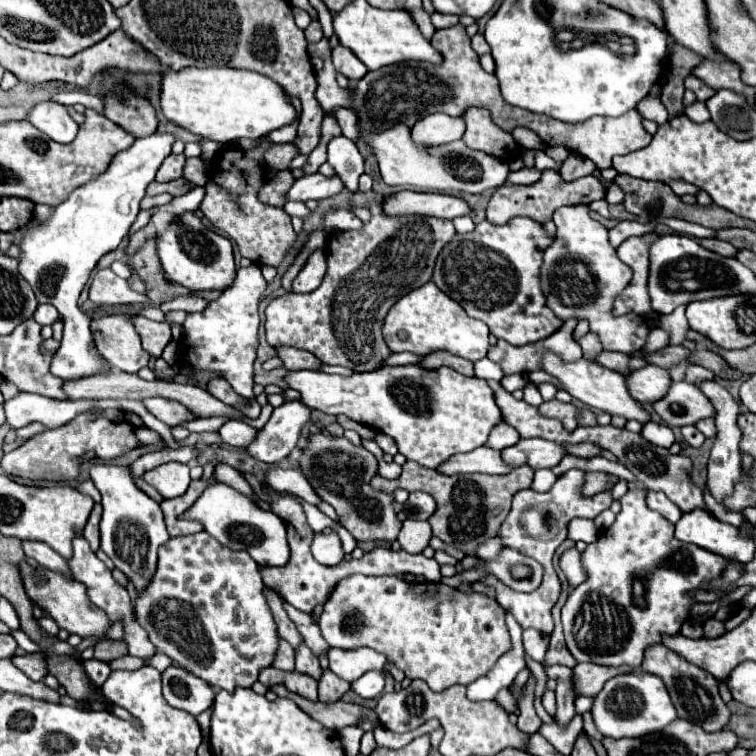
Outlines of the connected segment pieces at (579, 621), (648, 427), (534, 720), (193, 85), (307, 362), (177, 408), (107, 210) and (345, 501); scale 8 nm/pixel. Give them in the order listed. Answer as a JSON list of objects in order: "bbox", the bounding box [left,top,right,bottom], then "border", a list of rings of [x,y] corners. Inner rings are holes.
[{"bbox":[562,486,726,670],"border":[[[638,486],[636,490],[628,490],[628,492],[620,498],[622,510],[618,512],[614,524],[612,524],[608,530],[604,530],[604,534],[602,534],[596,542],[588,544],[586,550],[582,552],[582,556],[580,556],[582,568],[586,570],[586,580],[570,592],[566,604],[562,606],[562,626],[564,626],[566,646],[568,646],[568,650],[572,652],[572,656],[576,658],[576,662],[594,662],[594,664],[616,666],[616,668],[618,668],[618,666],[628,666],[628,668],[632,668],[632,670],[638,670],[640,664],[642,664],[642,656],[644,656],[644,648],[646,648],[646,646],[658,644],[658,642],[660,642],[660,634],[678,634],[678,632],[680,632],[682,622],[688,618],[688,608],[690,608],[690,604],[694,602],[694,600],[688,598],[686,594],[692,592],[692,590],[706,590],[706,588],[708,588],[708,582],[714,580],[714,578],[718,578],[718,576],[722,574],[722,568],[726,566],[726,558],[722,558],[722,556],[718,556],[718,554],[712,554],[710,550],[704,550],[704,548],[700,548],[700,546],[686,544],[686,542],[678,542],[678,540],[674,538],[674,524],[670,524],[666,518],[662,518],[662,514],[650,510],[650,508],[646,506],[644,496],[646,496],[644,486]]]},{"bbox":[640,422,674,448],"border":[[[648,422],[644,424],[642,432],[640,432],[648,442],[656,442],[658,446],[670,448],[674,442],[674,432],[670,430],[670,426],[666,424],[656,424],[656,422]]]},{"bbox":[518,674,542,734],"border":[[[531,674],[527,680],[520,698],[518,698],[518,704],[520,704],[520,714],[518,714],[518,728],[524,730],[524,732],[530,732],[534,734],[540,726],[542,726],[542,720],[538,718],[536,710],[534,710],[534,690],[535,679]]]},{"bbox":[160,68,298,144],"border":[[[166,68],[162,72],[160,110],[162,114],[188,132],[228,144],[238,138],[260,138],[276,128],[282,128],[298,118],[280,84],[268,76],[234,70],[234,68]]]},{"bbox":[278,346,322,370],"border":[[[282,346],[278,348],[278,356],[282,358],[286,370],[320,370],[322,366],[322,362],[314,358],[314,354],[310,354],[308,350]]]},{"bbox":[142,396,196,426],"border":[[[154,396],[154,398],[144,398],[142,404],[146,406],[146,410],[156,416],[158,420],[162,420],[164,424],[168,426],[178,426],[180,422],[186,422],[186,420],[194,420],[196,416],[192,412],[188,412],[186,406],[182,406],[180,402],[174,402],[174,400],[166,400],[166,398],[160,398],[160,396]]]},{"bbox":[20,134,174,380],"border":[[[150,134],[138,138],[130,148],[118,152],[108,170],[98,178],[78,186],[56,212],[42,224],[30,228],[20,242],[20,274],[32,286],[38,302],[48,302],[58,308],[64,322],[64,338],[60,348],[52,356],[50,372],[62,380],[78,380],[92,374],[106,374],[108,362],[92,346],[90,318],[78,308],[78,296],[90,278],[100,256],[114,250],[128,234],[130,224],[136,220],[140,200],[146,194],[146,186],[154,180],[162,160],[170,154],[174,136]]]},{"bbox":[298,434,400,542],"border":[[[314,434],[302,446],[298,456],[302,472],[318,492],[318,496],[334,506],[340,524],[358,540],[386,540],[394,542],[400,532],[400,520],[392,508],[392,494],[376,492],[370,488],[370,480],[378,470],[378,462],[372,452],[362,446],[354,446],[348,438],[330,438]]]}]

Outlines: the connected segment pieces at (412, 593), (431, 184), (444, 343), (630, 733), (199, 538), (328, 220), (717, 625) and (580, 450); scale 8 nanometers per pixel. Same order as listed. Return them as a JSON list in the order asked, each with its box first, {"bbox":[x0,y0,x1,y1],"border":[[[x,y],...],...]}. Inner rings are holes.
[{"bbox":[318,574,512,690],"border":[[[352,574],[350,578],[342,578],[342,582],[338,582],[332,596],[324,604],[318,626],[328,646],[346,650],[370,646],[372,650],[384,654],[388,658],[388,664],[394,664],[412,680],[424,680],[432,686],[432,690],[444,690],[452,684],[466,686],[474,682],[476,678],[484,676],[486,670],[492,668],[496,660],[512,646],[506,626],[506,612],[494,598],[478,592],[466,594],[446,584],[406,582],[398,576],[374,578]]]},{"bbox":[364,126,510,194],"border":[[[394,126],[378,134],[366,134],[364,138],[368,140],[378,158],[382,180],[392,186],[418,186],[432,192],[462,190],[470,194],[480,194],[484,190],[494,188],[494,184],[498,182],[506,182],[506,174],[510,170],[508,164],[504,164],[500,158],[470,150],[460,140],[430,150],[418,148],[410,138],[408,126]]]},{"bbox":[384,280,488,362],"border":[[[432,280],[424,286],[402,296],[386,314],[384,340],[392,352],[412,352],[418,356],[446,350],[454,356],[476,362],[488,352],[488,326],[476,318],[470,318],[466,310],[452,298],[448,298]]]},{"bbox":[590,672,678,738],"border":[[[628,672],[610,678],[594,696],[590,712],[598,732],[608,738],[642,738],[678,720],[678,712],[668,696],[664,682],[648,672]]]},{"bbox":[136,532,278,690],"border":[[[198,532],[192,536],[170,538],[158,550],[158,570],[138,600],[136,616],[138,624],[148,632],[150,642],[178,662],[194,676],[202,678],[214,688],[234,690],[238,686],[250,688],[258,680],[258,672],[272,664],[278,648],[278,632],[272,612],[262,596],[264,582],[258,572],[258,564],[244,550],[230,550],[220,542],[214,542],[210,534]]]},{"bbox":[324,210,362,230],"border":[[[334,210],[324,216],[324,226],[326,230],[362,230],[362,220],[354,216],[350,210]]]},{"bbox":[703,619,726,638],"border":[[[708,619],[703,625],[703,630],[705,638],[716,638],[726,632],[724,623],[715,619]]]},{"bbox":[562,444,600,458],"border":[[[562,444],[570,454],[576,454],[576,456],[582,456],[582,458],[590,458],[594,454],[600,454],[598,446],[594,444]]]}]

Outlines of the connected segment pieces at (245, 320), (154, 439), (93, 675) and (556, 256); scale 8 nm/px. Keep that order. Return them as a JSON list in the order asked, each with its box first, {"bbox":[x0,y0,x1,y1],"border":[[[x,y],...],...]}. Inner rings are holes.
[{"bbox":[180,268,268,398],"border":[[[240,268],[234,286],[222,292],[218,300],[210,302],[204,312],[188,314],[186,328],[186,344],[184,352],[180,352],[180,362],[186,370],[216,370],[230,382],[234,392],[244,398],[256,398],[252,392],[252,364],[256,360],[258,348],[258,302],[266,290],[268,282],[260,274],[260,268]]]},{"bbox":[136,426,164,446],"border":[[[146,426],[136,428],[136,436],[138,436],[138,440],[140,440],[142,444],[158,444],[158,446],[164,446],[162,436],[160,436],[158,432],[154,432],[154,430],[150,430],[150,428],[146,428]]]},{"bbox":[84,658,112,686],"border":[[[96,658],[84,660],[84,668],[86,668],[86,674],[90,676],[90,680],[92,680],[96,686],[102,686],[102,684],[106,682],[108,674],[112,672],[112,668],[110,668],[106,662],[96,660]]]},{"bbox":[540,204,650,352],"border":[[[586,204],[560,208],[560,218],[554,218],[554,222],[556,222],[556,238],[544,250],[542,268],[540,268],[542,270],[540,272],[540,286],[542,286],[542,294],[546,298],[546,306],[550,306],[550,310],[560,320],[570,320],[570,318],[588,320],[590,332],[594,332],[598,336],[604,350],[618,350],[618,352],[636,352],[636,350],[640,350],[648,340],[650,326],[644,322],[644,318],[640,314],[614,316],[614,312],[612,312],[616,296],[632,280],[632,268],[618,258],[616,248],[608,240],[608,228],[590,216],[590,206],[586,206]]]}]

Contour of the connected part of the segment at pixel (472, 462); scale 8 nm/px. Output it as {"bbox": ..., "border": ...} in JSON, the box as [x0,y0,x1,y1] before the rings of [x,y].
{"bbox":[438,446,512,474],"border":[[[486,446],[476,448],[466,454],[454,454],[438,468],[442,474],[462,474],[462,472],[484,472],[484,474],[508,474],[512,468],[506,466],[500,458],[498,450],[490,450]]]}

